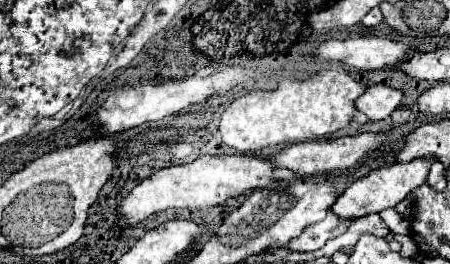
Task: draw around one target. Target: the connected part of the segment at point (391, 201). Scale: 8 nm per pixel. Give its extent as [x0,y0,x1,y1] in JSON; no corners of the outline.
[331,158,433,218]

